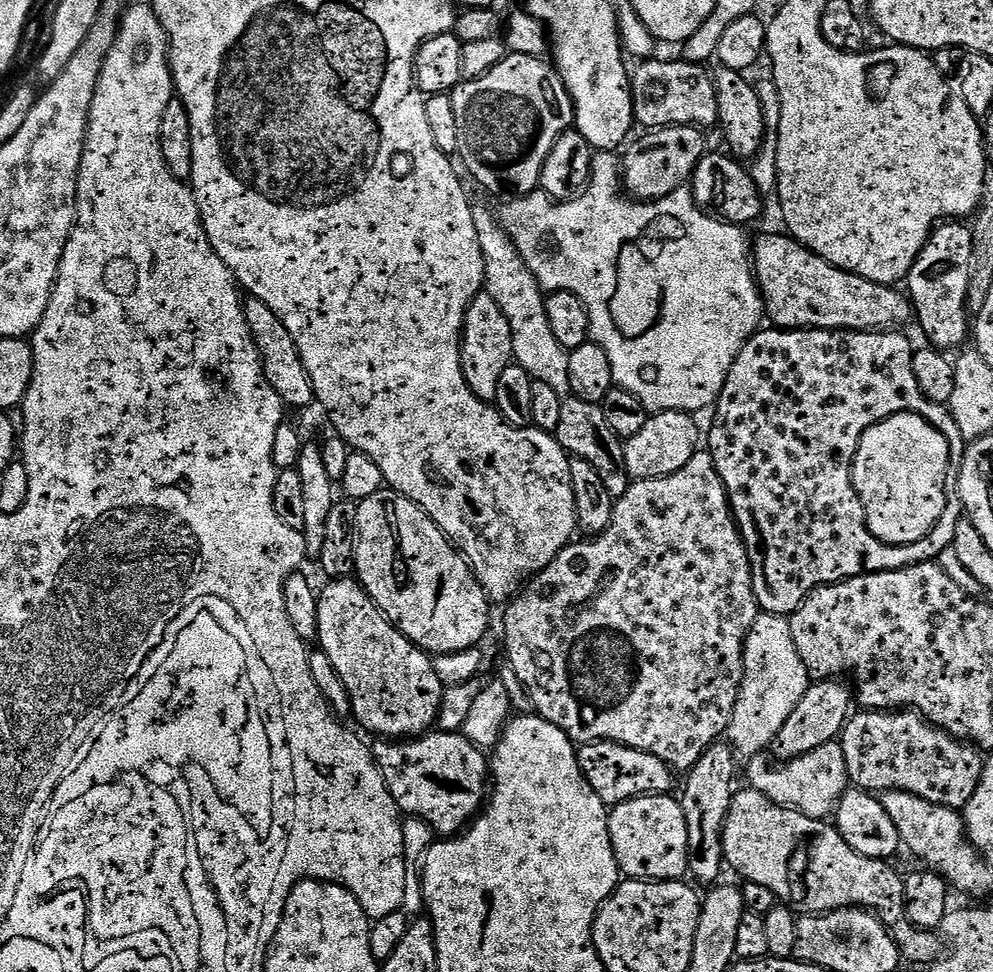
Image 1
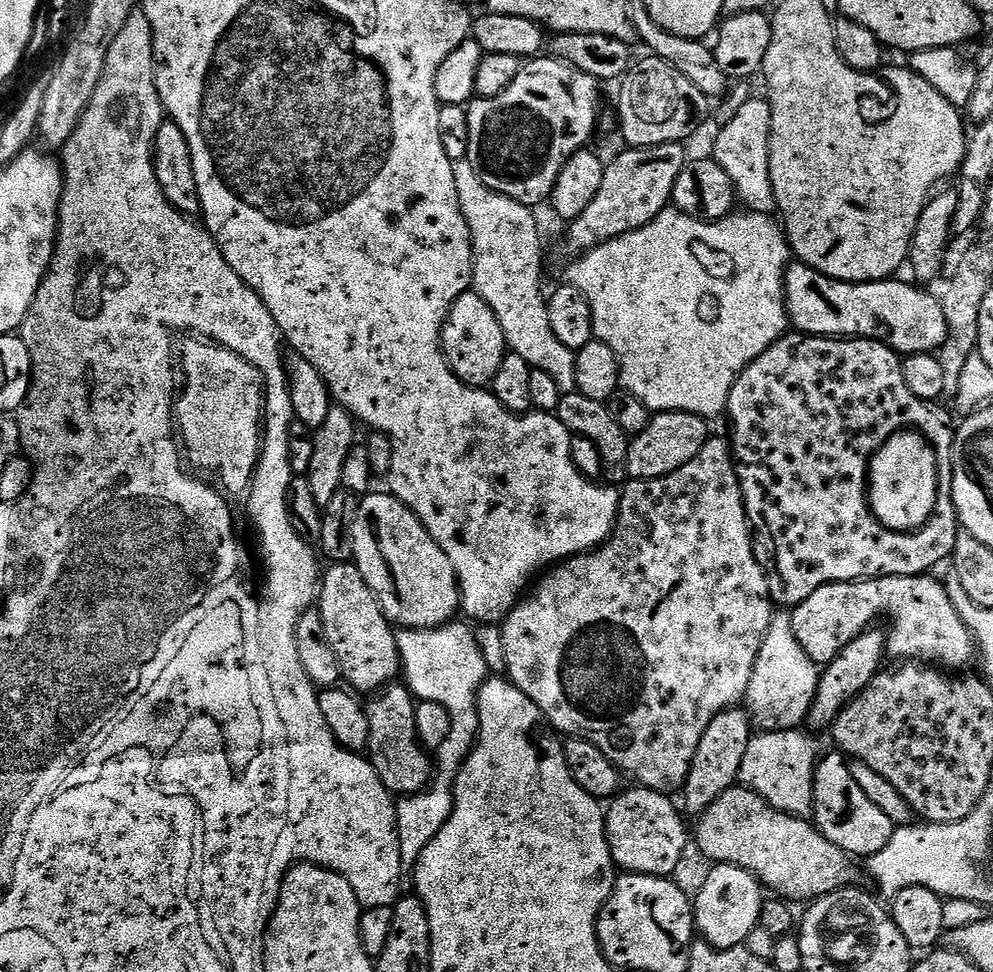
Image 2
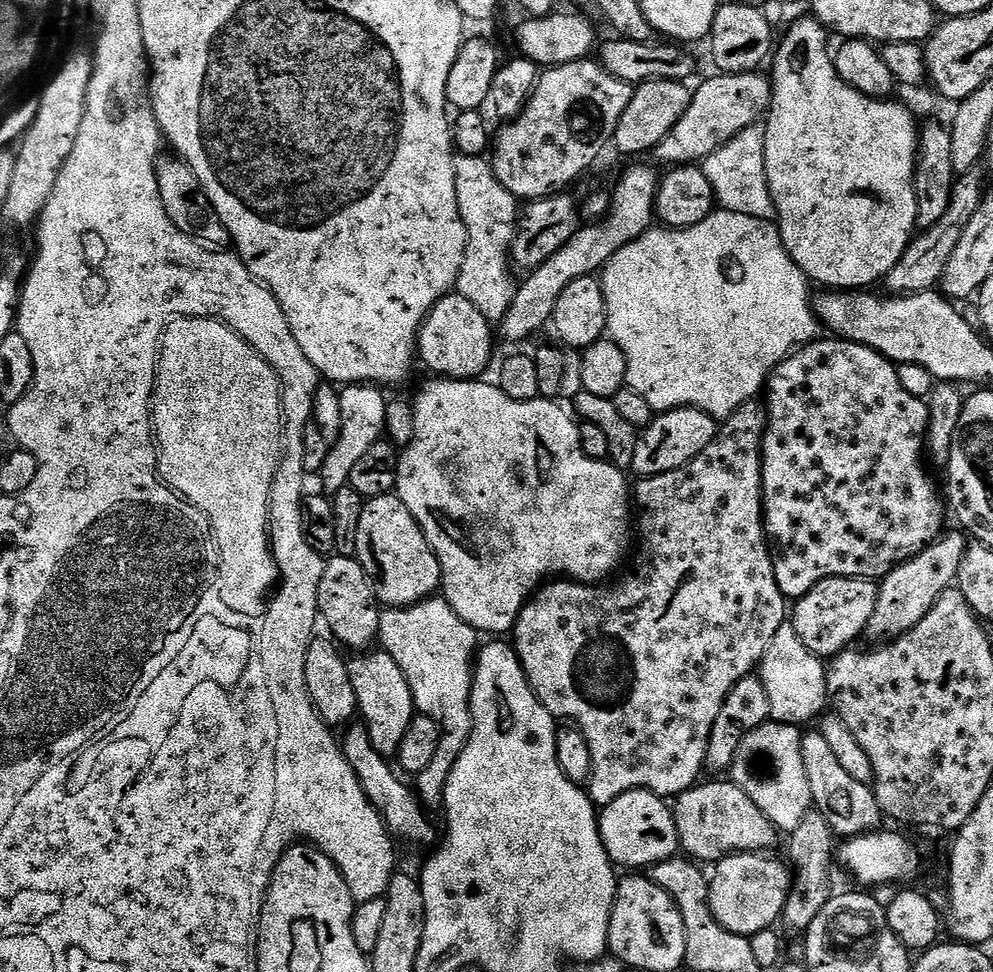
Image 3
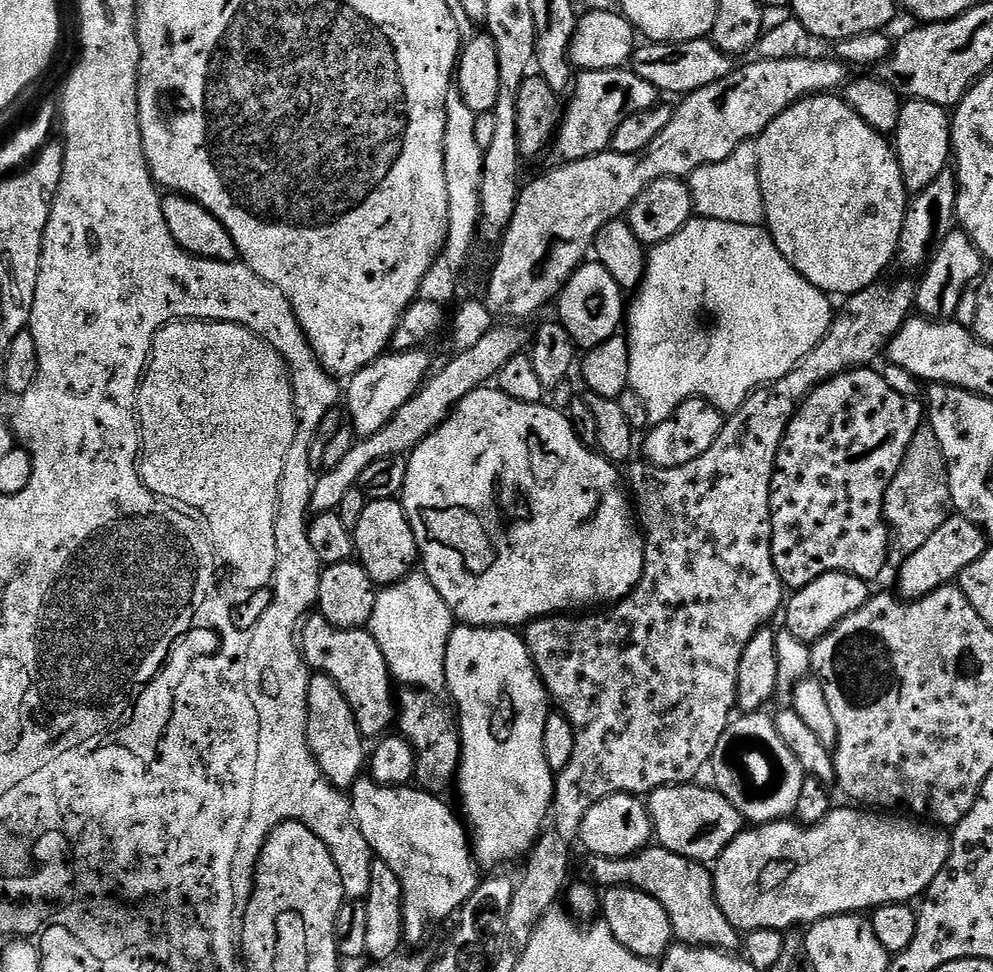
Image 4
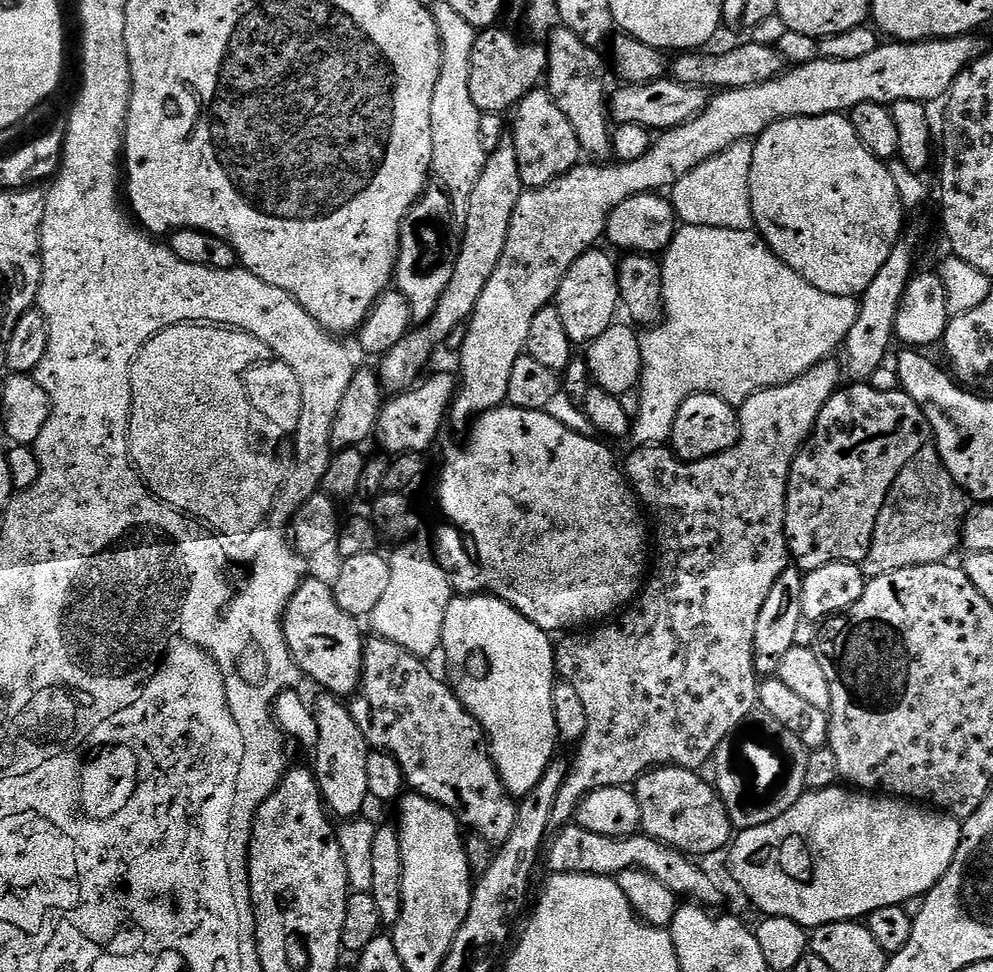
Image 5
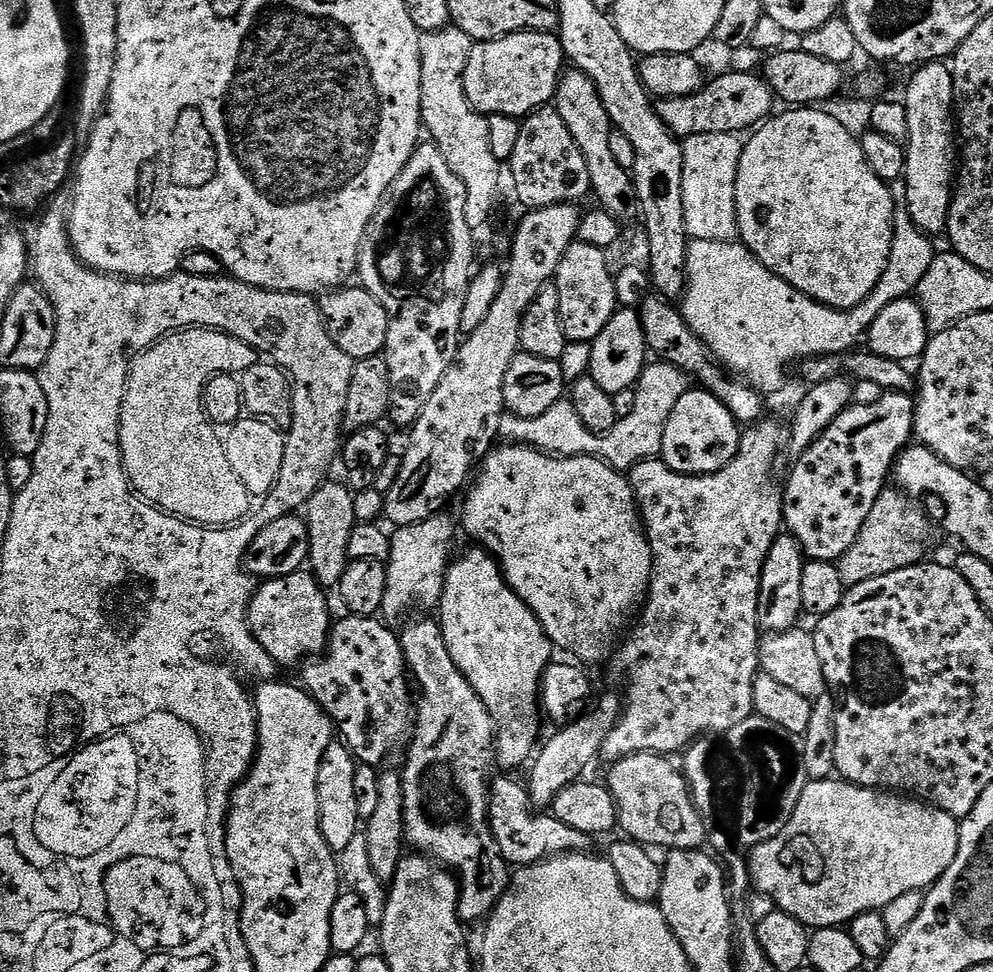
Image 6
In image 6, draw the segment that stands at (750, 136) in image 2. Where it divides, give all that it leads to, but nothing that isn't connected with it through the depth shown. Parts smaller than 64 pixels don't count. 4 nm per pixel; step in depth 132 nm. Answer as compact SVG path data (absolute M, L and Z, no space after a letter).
M731 132L685 136L682 143L682 214L686 214L686 234L692 240L706 242L735 241L738 236L738 162L742 162L745 141Z

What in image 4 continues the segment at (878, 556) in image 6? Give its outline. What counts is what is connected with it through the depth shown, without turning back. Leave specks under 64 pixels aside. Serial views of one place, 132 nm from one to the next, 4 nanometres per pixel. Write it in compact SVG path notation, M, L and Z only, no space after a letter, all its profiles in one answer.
M925 422L910 438L910 446L906 446L906 454L902 458L902 466L898 466L898 474L890 482L884 499L884 521L888 523L890 547L888 559L899 566L914 550L934 535L934 530L948 520L951 509L949 494L948 467L942 454L938 434L934 434L931 424Z

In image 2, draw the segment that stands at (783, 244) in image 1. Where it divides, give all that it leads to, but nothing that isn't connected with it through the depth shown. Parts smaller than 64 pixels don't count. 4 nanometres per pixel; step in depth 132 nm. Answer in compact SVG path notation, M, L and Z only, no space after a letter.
M792 262L789 263L788 270L784 274L784 305L788 308L791 327L800 334L877 340L904 356L913 356L916 352L935 353L943 346L943 342L947 338L943 306L936 296L934 298L930 293L915 288L915 286L920 286L912 284L903 284L900 278L851 284L845 280L831 280L826 274L814 270L808 264Z

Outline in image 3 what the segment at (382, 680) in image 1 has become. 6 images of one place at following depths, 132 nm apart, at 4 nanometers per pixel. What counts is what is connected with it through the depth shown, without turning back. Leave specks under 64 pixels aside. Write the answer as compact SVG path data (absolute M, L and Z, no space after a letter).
M333 555L322 570L322 582L318 586L319 615L328 623L333 637L345 649L368 650L377 643L380 635L381 605L376 599L376 592L368 581L367 574L354 558Z

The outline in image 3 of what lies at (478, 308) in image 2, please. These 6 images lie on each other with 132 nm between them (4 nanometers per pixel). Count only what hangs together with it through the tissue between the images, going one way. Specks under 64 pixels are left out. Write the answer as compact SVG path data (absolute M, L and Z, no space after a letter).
M449 294L443 296L442 299L437 302L437 304L432 307L432 313L428 315L427 320L425 320L424 325L420 327L420 334L416 337L416 351L418 353L419 363L424 363L426 367L432 371L432 374L435 374L440 378L447 378L449 380L476 380L477 378L483 377L480 376L488 368L488 363L492 360L492 332L494 336L494 328L488 319L482 314L482 310L478 310L478 306L474 306L474 302L466 302L466 298L462 298L458 294Z

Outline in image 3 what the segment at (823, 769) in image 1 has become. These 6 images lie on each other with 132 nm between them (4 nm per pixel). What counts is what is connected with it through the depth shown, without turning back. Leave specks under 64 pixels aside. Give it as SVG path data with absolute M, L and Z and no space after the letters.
M766 722L738 742L730 769L731 783L737 784L746 798L784 834L791 834L794 826L814 808L810 782L806 782L806 766L802 766L801 735L801 729L795 724Z

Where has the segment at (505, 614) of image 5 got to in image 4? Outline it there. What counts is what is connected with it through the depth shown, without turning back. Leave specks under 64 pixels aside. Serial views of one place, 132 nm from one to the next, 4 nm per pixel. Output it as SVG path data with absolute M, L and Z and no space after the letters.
M470 624L453 627L446 646L446 682L447 695L452 695L451 703L458 713L462 739L458 773L460 804L464 807L462 816L470 829L475 859L483 867L485 864L492 868L515 856L527 857L549 823L552 800L556 797L556 776L546 762L544 749L550 697L540 681L528 643L519 631L510 628L474 628Z

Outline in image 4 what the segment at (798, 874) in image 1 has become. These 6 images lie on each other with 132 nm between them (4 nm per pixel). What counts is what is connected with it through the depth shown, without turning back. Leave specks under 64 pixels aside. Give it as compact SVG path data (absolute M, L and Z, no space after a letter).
M696 782L671 784L654 790L646 800L648 813L652 816L654 840L659 847L670 850L674 854L682 854L691 860L714 862L722 854L722 850L726 850L726 846L734 842L734 838L745 827L746 821L740 815L740 811L721 792L717 792L715 787L699 788L698 785L699 783Z

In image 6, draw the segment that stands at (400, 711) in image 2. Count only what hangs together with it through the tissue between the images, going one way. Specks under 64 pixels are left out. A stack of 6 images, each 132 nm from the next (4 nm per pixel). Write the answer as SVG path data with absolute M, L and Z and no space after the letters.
M301 570L282 578L263 581L248 604L248 625L262 650L277 666L296 664L315 658L328 647L334 616L328 613L325 589L311 571Z

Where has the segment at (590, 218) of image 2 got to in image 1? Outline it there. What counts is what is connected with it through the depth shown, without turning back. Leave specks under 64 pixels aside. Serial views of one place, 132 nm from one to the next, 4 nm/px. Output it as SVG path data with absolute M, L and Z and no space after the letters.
M687 124L648 130L643 135L641 140L633 139L627 145L628 153L623 153L622 187L631 199L645 202L661 200L674 194L674 190L685 187L691 181L698 162L706 154L705 133Z

